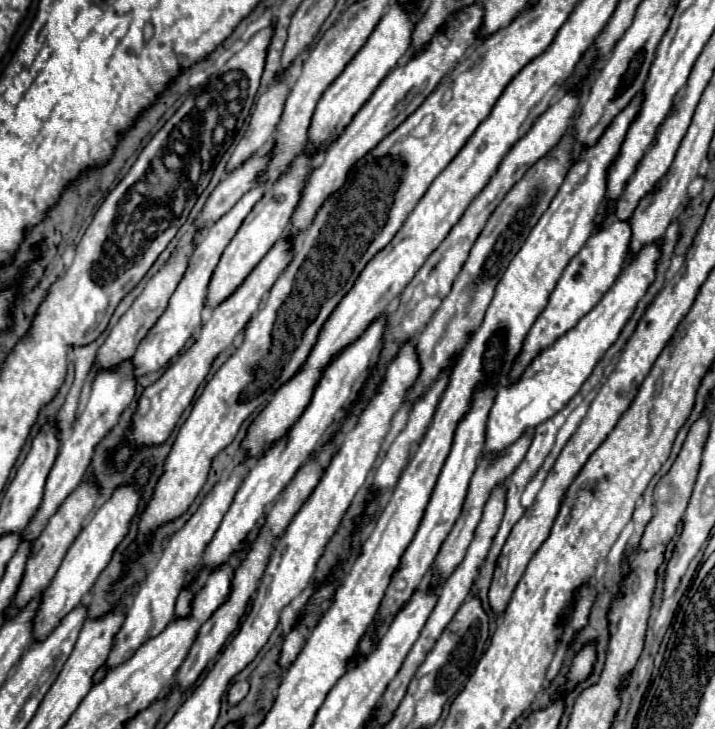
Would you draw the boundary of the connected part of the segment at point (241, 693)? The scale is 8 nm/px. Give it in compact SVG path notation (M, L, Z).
M234 682L228 688L228 706L236 706L248 694L248 682Z

